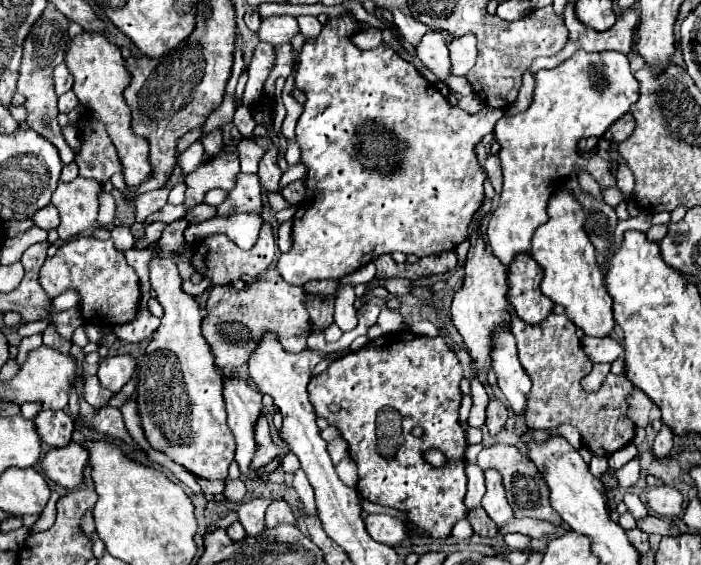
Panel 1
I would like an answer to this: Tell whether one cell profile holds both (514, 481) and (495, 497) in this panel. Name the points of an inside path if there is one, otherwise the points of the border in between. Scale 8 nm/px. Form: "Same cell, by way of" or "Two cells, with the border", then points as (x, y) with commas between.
Two cells, with the border (485, 470), (492, 468), (496, 469), (503, 476), (503, 483), (506, 489), (506, 496), (509, 505), (513, 510), (514, 518)

